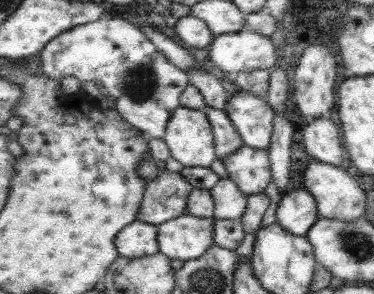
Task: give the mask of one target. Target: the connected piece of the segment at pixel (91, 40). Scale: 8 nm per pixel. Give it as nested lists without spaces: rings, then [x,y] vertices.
[[[102,16],[94,22],[70,28],[69,31],[50,40],[36,58],[42,65],[42,71],[58,81],[67,76],[75,76],[80,82],[91,80],[97,85],[104,86],[108,90],[109,97],[114,98],[118,113],[147,138],[164,139],[170,115],[175,108],[180,106],[180,94],[189,85],[186,72],[170,64],[138,26],[118,16],[114,18]]]

